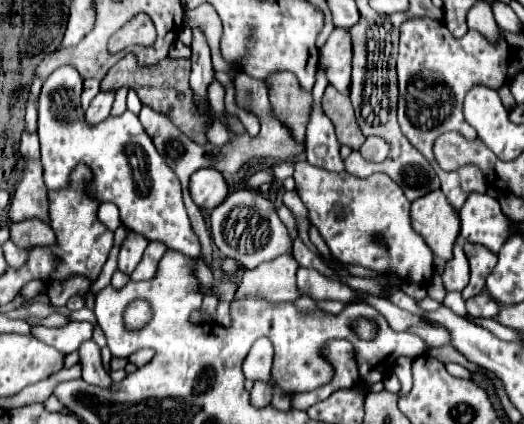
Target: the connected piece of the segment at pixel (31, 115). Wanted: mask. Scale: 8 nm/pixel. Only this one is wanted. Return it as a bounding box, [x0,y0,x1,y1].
[26,98,38,132]

